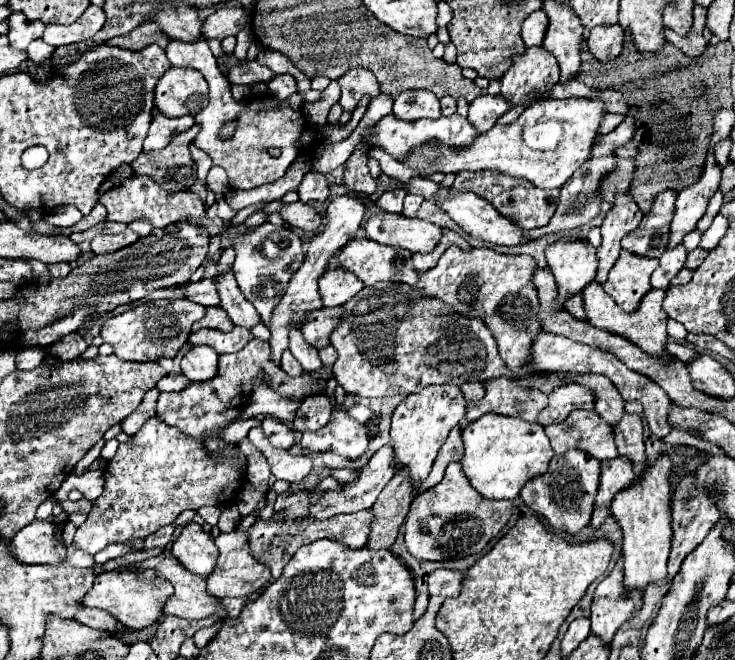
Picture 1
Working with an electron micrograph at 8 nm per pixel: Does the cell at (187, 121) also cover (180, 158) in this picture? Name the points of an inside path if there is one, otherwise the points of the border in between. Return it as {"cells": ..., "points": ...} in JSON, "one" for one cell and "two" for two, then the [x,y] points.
{"cells":"two","points":[[178,135],[182,132],[185,132],[186,130],[189,130],[195,123]]}

